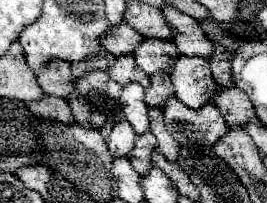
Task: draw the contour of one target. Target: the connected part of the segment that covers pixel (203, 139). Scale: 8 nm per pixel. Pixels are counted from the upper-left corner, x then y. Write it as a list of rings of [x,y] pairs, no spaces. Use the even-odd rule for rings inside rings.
[[[170,98],[164,106],[164,122],[168,132],[188,148],[192,148],[192,140],[198,140],[196,146],[206,146],[212,148],[226,132],[228,126],[222,124],[226,122],[224,116],[216,106],[204,108],[204,112],[192,112],[180,100]],[[220,120],[220,124],[216,124]]]

